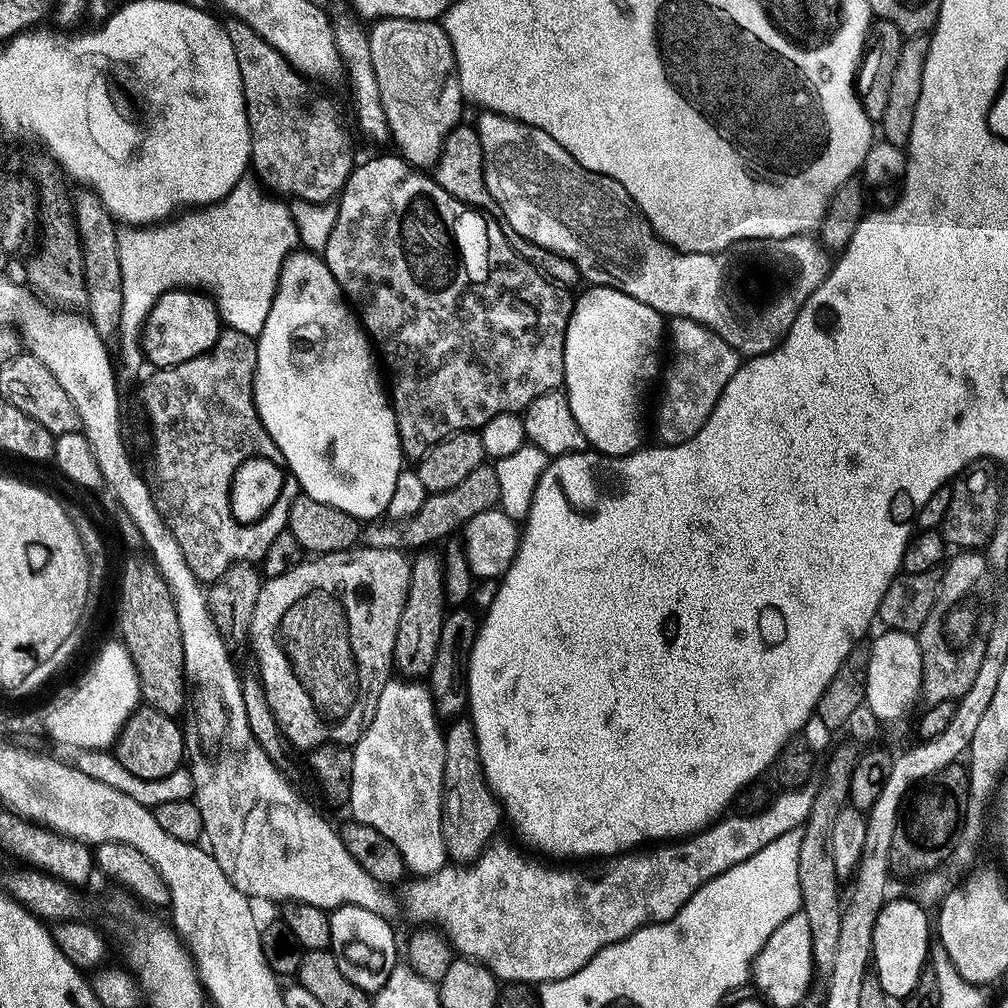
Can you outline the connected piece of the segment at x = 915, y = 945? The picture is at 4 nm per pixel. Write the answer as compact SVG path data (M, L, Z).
M885 899L882 910L878 910L878 918L874 922L874 934L872 935L872 958L871 963L874 965L874 979L882 986L882 990L886 990L886 994L893 998L907 998L910 990L914 990L914 986L918 982L918 978L922 974L922 970L930 960L930 943L928 939L933 939L934 932L930 926L930 916L928 918L925 907L921 904L908 900L892 900Z

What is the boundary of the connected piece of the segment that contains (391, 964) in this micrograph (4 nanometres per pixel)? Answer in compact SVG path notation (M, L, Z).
M343 904L341 908L331 909L330 950L336 955L342 974L346 974L346 978L350 978L350 982L354 982L354 986L358 986L363 992L379 992L382 986L386 986L393 970L398 967L396 936L392 933L392 927L389 921L362 906Z

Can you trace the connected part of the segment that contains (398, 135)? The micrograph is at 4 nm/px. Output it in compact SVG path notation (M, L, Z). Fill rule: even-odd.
M390 18L378 20L368 32L370 58L373 59L374 75L381 91L382 110L388 124L391 143L396 143L395 151L403 156L413 168L428 170L436 163L440 154L440 145L452 133L452 129L461 123L466 97L460 89L460 79L456 73L456 59L448 31L443 23L436 20L407 20Z

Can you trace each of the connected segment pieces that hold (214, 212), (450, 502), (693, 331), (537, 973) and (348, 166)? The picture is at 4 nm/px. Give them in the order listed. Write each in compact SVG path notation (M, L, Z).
M251 179L241 180L234 186L234 190L226 192L223 198L214 204L185 211L167 222L151 226L128 226L117 235L116 249L122 274L122 310L118 333L118 364L121 369L124 367L128 372L136 372L140 367L145 367L142 337L148 312L162 294L171 292L174 288L207 290L216 302L221 321L227 327L253 338L259 337L266 322L266 314L270 314L284 259L297 247L298 237L291 207L283 199L267 191L260 192L261 185Z
M485 462L470 470L458 486L450 486L450 490L428 494L422 508L412 517L399 522L372 522L363 529L362 540L367 547L382 550L424 550L435 540L443 541L453 534L459 533L465 524L474 518L474 514L482 514L482 510L490 510L500 503L498 474L491 463Z
M673 319L667 325L666 336L670 344L672 340L672 361L667 361L663 369L664 393L656 408L656 436L661 445L681 444L702 430L722 390L726 390L726 382L734 378L742 363L740 353L732 349L730 342L693 320Z
M801 786L799 788L788 788L784 790L781 796L773 795L765 808L760 812L751 814L728 814L723 818L711 823L708 827L703 828L701 832L693 832L692 835L683 838L673 839L671 842L660 842L655 846L645 847L643 850L629 850L621 855L613 856L607 861L608 864L601 872L587 872L584 868L555 868L555 863L545 862L535 855L527 856L523 852L523 847L515 848L508 840L493 839L484 852L472 863L445 863L444 867L439 868L436 872L431 872L428 876L416 876L408 878L399 885L398 904L404 912L413 920L416 926L431 926L443 933L445 939L451 944L461 957L468 957L470 960L476 960L484 964L496 976L500 982L515 982L517 984L527 984L529 986L543 986L549 980L561 980L586 966L590 958L594 958L602 949L608 948L612 944L622 942L630 934L634 934L640 928L645 928L651 924L661 924L678 914L682 906L692 897L692 895L701 888L706 882L718 878L718 874L726 874L734 866L746 862L746 858L754 858L758 850L766 850L774 838L782 838L782 834L803 829L808 823L808 815L812 812L814 798L817 789L815 787Z
M229 19L226 27L230 46L234 46L236 67L242 74L252 135L250 168L281 197L307 200L309 204L327 205L335 201L354 167L348 136L335 102L320 89L323 87L300 75L282 53L250 30L246 22Z

